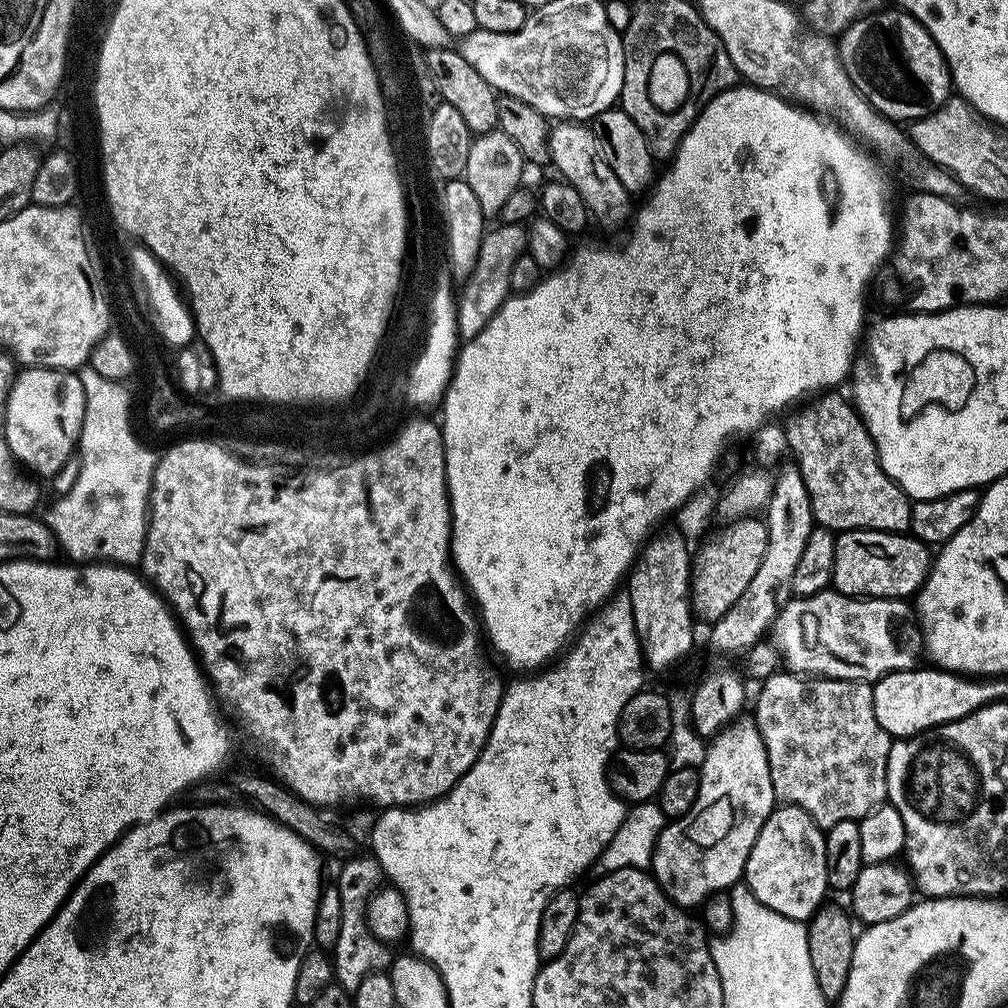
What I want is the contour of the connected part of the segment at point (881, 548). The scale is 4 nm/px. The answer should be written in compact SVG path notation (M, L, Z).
M857 528L836 536L831 587L844 596L908 598L908 595L911 597L919 593L929 571L929 545L923 544L911 534L874 532L867 528Z

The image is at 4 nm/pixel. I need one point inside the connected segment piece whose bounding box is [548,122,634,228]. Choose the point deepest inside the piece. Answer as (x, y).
(573, 149)

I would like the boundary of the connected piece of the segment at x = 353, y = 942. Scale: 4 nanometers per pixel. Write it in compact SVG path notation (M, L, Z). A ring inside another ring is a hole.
M362 857L347 859L336 880L341 900L341 920L337 942L332 949L333 977L349 992L354 992L370 973L383 971L392 960L389 945L377 939L366 922L368 901L383 881L384 875L375 857Z

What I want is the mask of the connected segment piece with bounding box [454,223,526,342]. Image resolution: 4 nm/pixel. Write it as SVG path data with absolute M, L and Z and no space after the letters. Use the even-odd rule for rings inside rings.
M501 223L500 228L485 231L478 250L478 262L472 275L463 285L464 293L458 296L455 309L455 328L461 341L472 340L494 318L494 314L510 295L511 267L518 257L526 252L526 232L519 224Z

